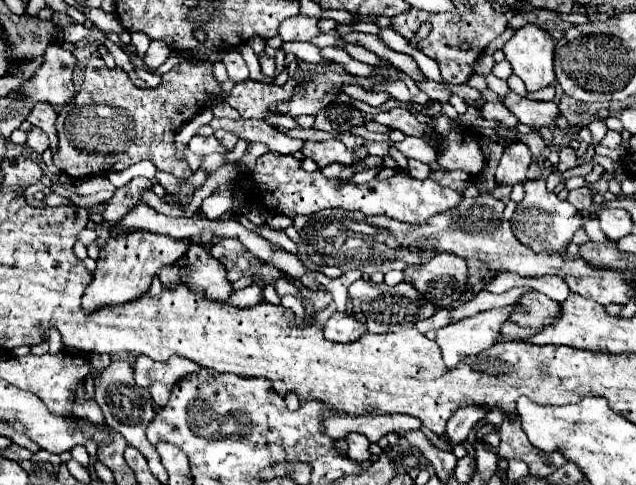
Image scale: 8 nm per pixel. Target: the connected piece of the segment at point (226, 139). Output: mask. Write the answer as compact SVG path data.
M215 130L215 138L227 148L227 150L233 150L235 148L235 144L237 144L237 136L235 134L231 134L231 132L225 132L225 130Z

